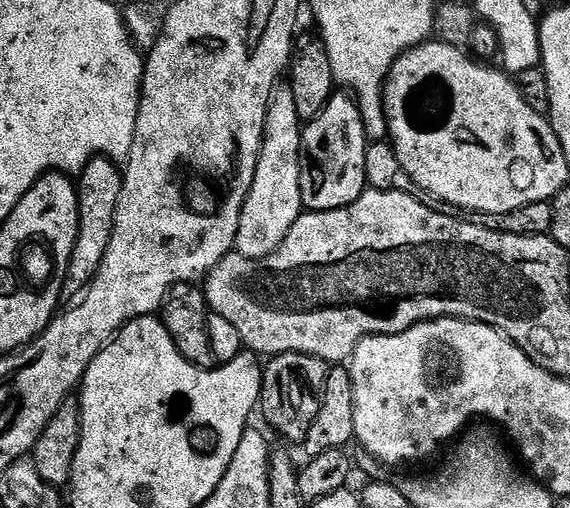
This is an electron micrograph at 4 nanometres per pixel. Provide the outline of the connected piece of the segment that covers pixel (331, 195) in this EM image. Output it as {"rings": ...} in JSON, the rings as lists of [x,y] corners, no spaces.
{"rings":[[[334,94],[326,107],[303,125],[300,177],[302,202],[307,211],[349,208],[366,191],[364,167],[369,143],[360,106],[348,94]]]}

